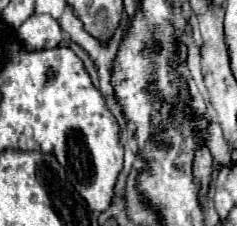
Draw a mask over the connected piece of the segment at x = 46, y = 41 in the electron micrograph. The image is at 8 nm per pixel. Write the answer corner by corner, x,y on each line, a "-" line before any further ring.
30,16
20,28
18,28
20,40
24,42
26,50
48,50
48,48
56,48
62,40
62,30
58,26
58,22
48,16

